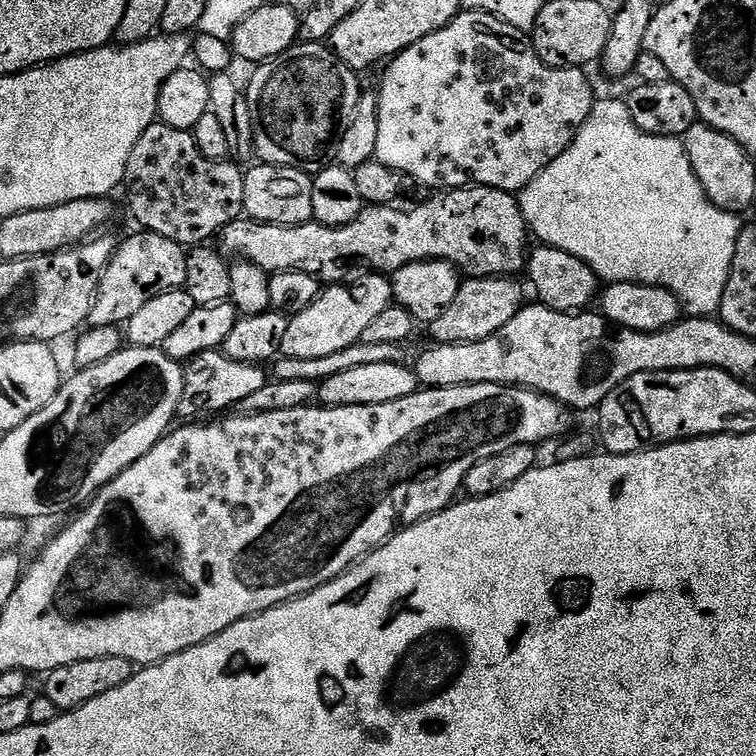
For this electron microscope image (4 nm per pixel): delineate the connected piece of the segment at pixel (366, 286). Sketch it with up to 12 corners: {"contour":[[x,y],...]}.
{"contour":[[364,274],[325,287],[289,319],[280,351],[326,358],[362,340],[392,303]]}

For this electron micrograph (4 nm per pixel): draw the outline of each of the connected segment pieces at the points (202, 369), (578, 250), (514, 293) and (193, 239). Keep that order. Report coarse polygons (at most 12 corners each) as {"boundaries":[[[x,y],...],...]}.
{"boundaries":[[[223,350],[187,361],[179,415],[235,409],[270,379]],[[597,99],[518,199],[601,281],[719,313],[742,227]],[[465,279],[430,326],[437,344],[485,340],[526,304],[515,279]],[[157,122],[122,188],[143,231],[204,246],[244,216],[245,169]]]}

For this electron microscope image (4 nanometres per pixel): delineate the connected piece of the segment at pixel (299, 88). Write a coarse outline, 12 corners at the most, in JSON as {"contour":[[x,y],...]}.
{"contour":[[297,42],[246,84],[265,164],[321,172],[361,77]]}

